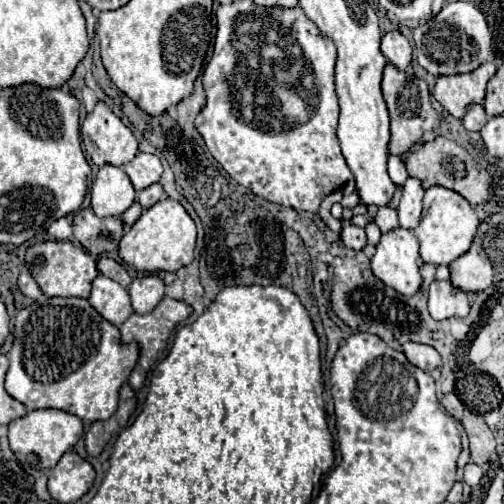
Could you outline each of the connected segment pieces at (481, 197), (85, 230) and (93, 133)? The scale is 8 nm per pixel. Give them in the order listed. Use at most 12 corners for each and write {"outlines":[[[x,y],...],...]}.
{"outlines":[[[436,137],[408,151],[408,175],[460,193],[490,195],[488,171],[466,149]],[[80,209],[74,237],[94,255],[118,249],[124,225]],[[98,103],[82,141],[98,167],[122,167],[138,153],[134,133]]]}

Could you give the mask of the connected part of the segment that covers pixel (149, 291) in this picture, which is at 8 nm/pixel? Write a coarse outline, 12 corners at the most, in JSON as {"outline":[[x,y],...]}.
{"outline":[[156,275],[136,277],[128,287],[138,315],[152,313],[164,297]]}

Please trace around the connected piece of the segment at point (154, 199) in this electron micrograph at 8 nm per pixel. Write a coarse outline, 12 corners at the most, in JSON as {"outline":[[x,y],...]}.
{"outline":[[160,183],[142,189],[136,201],[142,209],[164,199]]}

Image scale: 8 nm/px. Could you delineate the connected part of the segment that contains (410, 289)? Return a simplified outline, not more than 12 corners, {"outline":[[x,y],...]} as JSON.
{"outline":[[396,227],[382,233],[372,273],[410,297],[422,283],[418,239]]}

